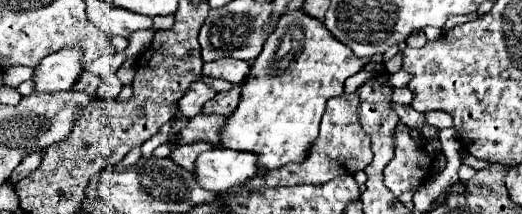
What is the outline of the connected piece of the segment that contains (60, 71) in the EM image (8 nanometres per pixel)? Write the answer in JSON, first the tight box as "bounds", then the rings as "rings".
{"bounds":[34,48,82,92],"rings":[[[64,48],[46,56],[34,70],[34,92],[64,92],[72,90],[82,74],[82,54],[78,48]]]}

